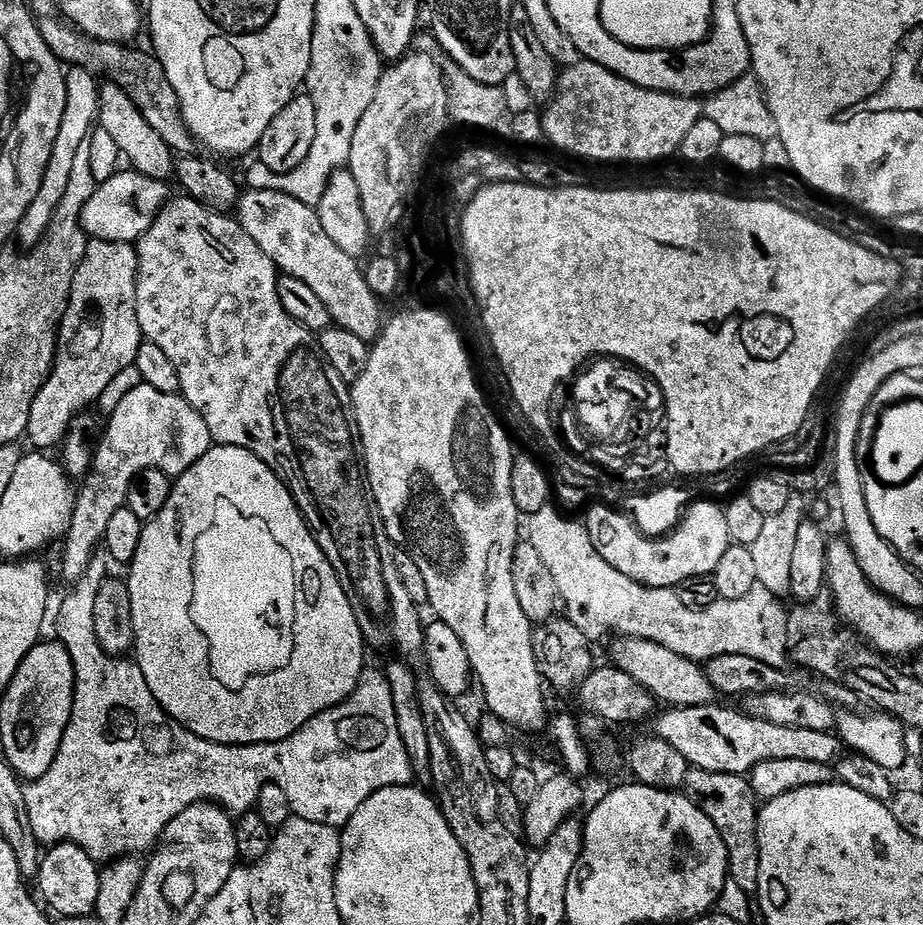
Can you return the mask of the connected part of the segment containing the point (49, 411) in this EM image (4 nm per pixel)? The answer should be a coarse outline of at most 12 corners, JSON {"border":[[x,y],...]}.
{"border":[[89,239],[27,439],[63,445],[142,343],[133,245]]}

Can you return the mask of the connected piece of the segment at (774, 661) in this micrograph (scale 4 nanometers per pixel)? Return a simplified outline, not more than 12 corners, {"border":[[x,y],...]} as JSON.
{"border":[[546,507],[526,532],[567,619],[707,662],[789,663],[788,612],[760,583],[688,609]]}

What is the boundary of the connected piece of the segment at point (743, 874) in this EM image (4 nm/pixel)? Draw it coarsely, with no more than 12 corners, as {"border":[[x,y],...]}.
{"border":[[689,767],[683,791],[714,822],[728,875],[758,890],[758,797],[743,776]]}

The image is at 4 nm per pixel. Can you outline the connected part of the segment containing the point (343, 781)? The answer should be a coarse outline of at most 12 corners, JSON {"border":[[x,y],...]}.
{"border":[[103,555],[60,608],[74,673],[41,845],[147,853],[262,786],[343,829],[413,783],[383,671],[273,744],[183,728],[96,640]]}

